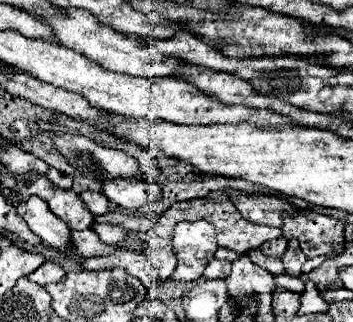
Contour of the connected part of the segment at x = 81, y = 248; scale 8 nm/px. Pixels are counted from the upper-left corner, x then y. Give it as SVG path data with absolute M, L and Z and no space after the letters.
M91 228L81 230L81 232L73 232L73 246L75 246L75 252L81 254L83 258L89 258L89 256L109 256L109 254L119 250L117 244L101 242L99 236Z

